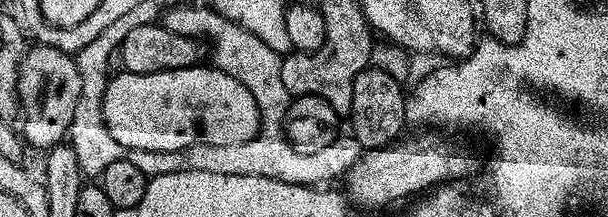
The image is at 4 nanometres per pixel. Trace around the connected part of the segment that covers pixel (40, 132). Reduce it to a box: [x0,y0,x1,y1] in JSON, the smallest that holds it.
[17,45,81,149]

